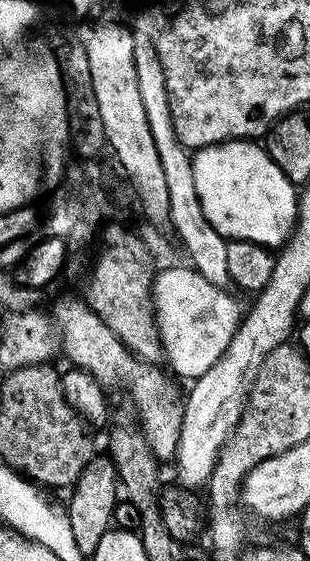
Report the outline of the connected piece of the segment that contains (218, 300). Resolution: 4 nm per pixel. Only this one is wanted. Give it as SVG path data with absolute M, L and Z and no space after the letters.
M187 265L167 267L164 271L162 268L156 274L155 284L151 287L151 304L155 307L159 343L167 359L166 366L180 380L194 381L201 377L201 373L213 369L238 331L241 310L238 301L229 292L205 281L199 271Z

